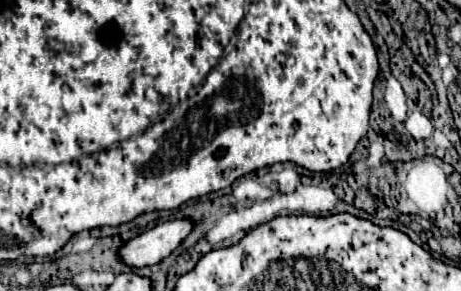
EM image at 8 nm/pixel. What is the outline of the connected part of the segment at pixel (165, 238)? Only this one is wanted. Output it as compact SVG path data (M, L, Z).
M174 219L148 229L146 233L130 239L122 249L120 257L130 267L144 267L160 263L168 257L192 231L192 219Z

